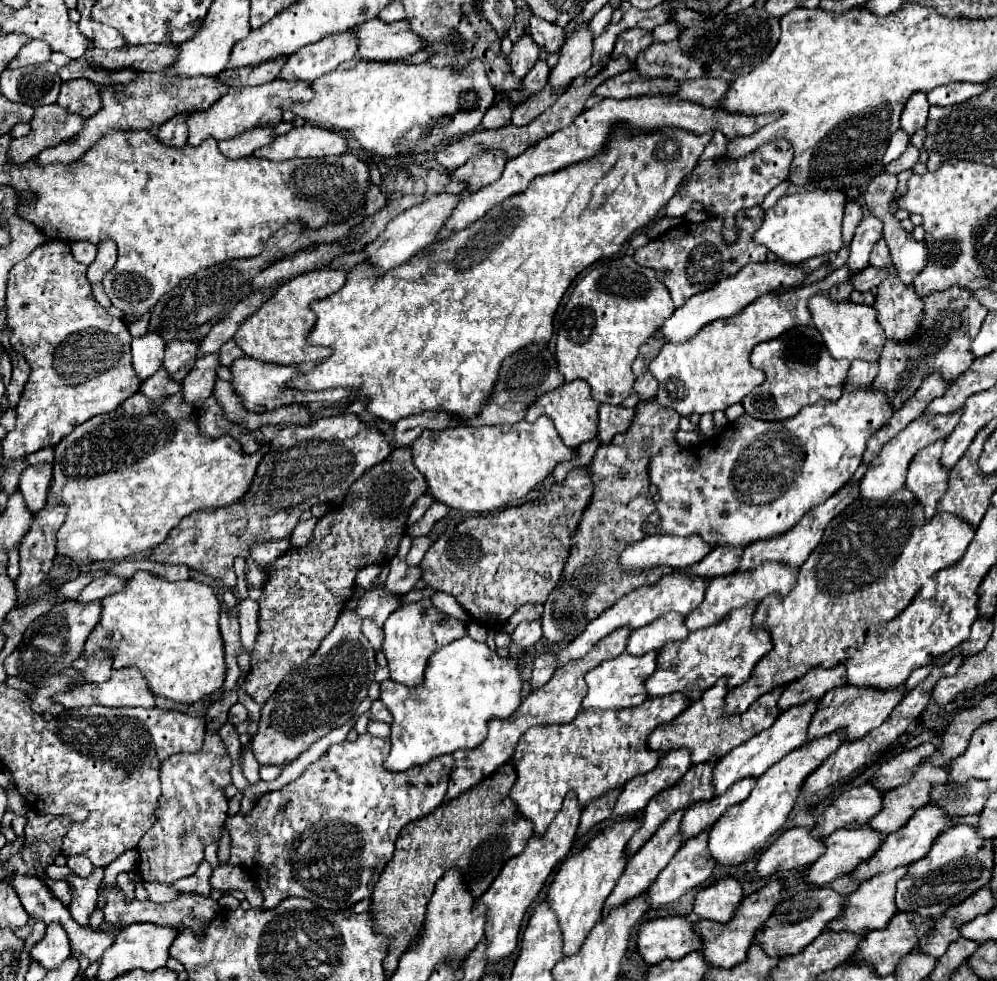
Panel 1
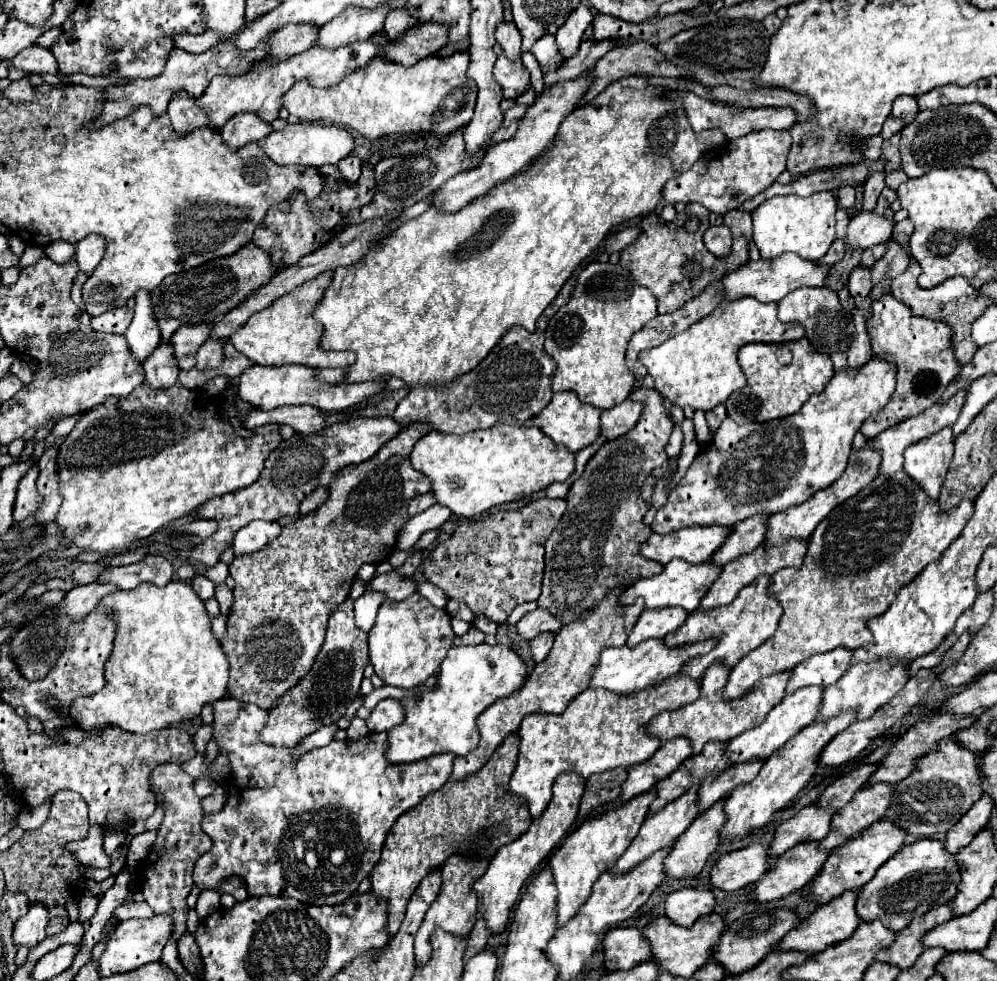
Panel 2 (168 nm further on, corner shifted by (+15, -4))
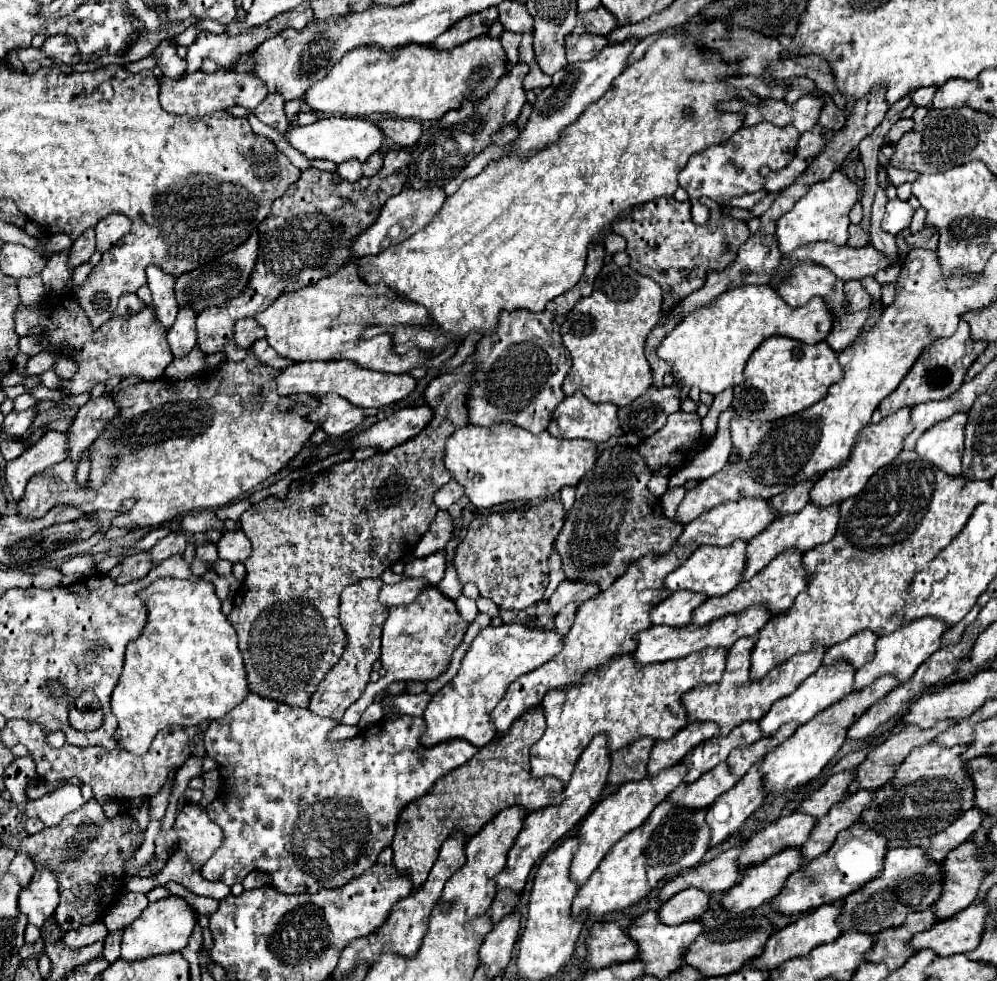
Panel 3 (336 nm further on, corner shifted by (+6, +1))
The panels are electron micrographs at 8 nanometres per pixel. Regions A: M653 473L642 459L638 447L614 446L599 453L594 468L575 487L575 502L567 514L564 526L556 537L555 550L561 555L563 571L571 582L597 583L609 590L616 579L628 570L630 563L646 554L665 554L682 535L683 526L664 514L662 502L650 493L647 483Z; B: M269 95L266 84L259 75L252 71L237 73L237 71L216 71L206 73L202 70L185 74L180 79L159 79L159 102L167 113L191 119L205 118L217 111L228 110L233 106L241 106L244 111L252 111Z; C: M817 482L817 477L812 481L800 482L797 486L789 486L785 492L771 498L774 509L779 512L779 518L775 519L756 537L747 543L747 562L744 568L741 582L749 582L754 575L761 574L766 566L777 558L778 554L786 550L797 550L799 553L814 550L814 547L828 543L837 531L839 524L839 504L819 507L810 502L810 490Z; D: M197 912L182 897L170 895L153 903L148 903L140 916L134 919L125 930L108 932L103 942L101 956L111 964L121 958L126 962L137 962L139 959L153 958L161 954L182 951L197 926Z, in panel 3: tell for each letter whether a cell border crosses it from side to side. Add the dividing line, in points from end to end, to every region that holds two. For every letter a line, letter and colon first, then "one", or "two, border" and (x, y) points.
A: one
B: one
C: two, border (809, 502), (800, 510), (779, 517)
D: two, border (123, 930), (120, 942), (121, 957)

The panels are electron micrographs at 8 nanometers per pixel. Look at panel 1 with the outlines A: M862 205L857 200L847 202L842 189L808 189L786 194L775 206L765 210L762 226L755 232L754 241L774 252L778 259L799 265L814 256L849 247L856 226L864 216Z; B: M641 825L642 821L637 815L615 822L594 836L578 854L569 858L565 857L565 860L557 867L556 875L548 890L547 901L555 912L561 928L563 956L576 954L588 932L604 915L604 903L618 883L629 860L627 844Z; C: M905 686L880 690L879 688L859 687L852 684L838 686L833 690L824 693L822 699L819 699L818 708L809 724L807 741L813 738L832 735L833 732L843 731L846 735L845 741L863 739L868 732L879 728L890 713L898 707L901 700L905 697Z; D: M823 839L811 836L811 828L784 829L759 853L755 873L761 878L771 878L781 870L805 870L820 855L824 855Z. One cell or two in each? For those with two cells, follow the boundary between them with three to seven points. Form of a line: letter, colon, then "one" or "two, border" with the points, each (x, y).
A: two, border (847, 202), (842, 214), (841, 241), (843, 245)
B: one
C: one
D: one

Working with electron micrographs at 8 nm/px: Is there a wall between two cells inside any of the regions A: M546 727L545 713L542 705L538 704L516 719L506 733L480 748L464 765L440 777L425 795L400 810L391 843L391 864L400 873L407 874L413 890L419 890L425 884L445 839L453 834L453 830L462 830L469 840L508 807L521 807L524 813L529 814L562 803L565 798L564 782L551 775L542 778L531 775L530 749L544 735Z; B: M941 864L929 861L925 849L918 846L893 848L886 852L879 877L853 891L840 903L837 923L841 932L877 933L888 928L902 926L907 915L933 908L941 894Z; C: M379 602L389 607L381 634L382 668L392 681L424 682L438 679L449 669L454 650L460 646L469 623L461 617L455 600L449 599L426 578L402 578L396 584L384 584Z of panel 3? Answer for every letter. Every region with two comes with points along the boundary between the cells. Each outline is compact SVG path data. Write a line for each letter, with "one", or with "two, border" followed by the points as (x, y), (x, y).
A: one
B: one
C: two, border (432, 585), (424, 588), (413, 601), (392, 605), (389, 608)

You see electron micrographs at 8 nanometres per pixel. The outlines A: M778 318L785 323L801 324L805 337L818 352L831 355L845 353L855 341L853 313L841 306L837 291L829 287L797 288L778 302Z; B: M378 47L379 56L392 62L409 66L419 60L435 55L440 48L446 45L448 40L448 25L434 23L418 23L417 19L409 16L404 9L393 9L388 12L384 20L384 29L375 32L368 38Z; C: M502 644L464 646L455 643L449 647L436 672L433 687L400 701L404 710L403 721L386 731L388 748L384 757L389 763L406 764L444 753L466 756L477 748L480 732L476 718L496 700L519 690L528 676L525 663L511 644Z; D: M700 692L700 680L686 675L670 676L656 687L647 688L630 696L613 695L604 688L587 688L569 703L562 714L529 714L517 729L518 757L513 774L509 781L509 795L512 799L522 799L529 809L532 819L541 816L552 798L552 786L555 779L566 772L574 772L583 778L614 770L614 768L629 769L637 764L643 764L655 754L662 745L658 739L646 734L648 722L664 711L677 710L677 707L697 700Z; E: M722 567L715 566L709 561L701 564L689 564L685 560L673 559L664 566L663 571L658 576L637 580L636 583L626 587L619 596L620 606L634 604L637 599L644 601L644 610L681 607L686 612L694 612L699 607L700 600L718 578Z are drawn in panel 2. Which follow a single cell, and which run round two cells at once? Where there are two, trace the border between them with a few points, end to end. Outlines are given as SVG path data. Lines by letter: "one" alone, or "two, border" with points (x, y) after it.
A: one
B: two, border (418, 23), (407, 28), (396, 38), (389, 36), (384, 31), (384, 28)
C: one
D: one
E: one

